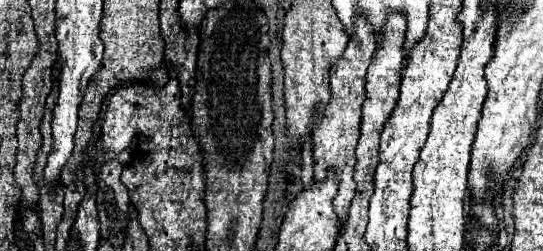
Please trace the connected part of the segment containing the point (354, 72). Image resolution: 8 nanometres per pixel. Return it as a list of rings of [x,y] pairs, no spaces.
[[[355,16],[355,38],[349,40],[343,56],[333,64],[331,70],[331,102],[327,104],[321,124],[313,130],[313,166],[315,180],[321,182],[329,174],[333,174],[339,182],[337,196],[333,198],[335,214],[339,214],[339,222],[343,224],[345,214],[349,212],[351,198],[355,194],[353,182],[353,166],[355,166],[355,146],[359,140],[359,124],[361,124],[361,104],[365,100],[365,74],[371,58],[377,50],[377,40],[371,24],[363,20],[363,16]]]

